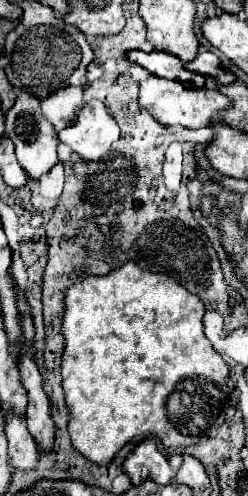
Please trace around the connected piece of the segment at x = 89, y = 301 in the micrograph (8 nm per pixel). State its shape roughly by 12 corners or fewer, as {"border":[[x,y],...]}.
{"border":[[126,263],[64,293],[72,445],[208,439],[204,303]]}

